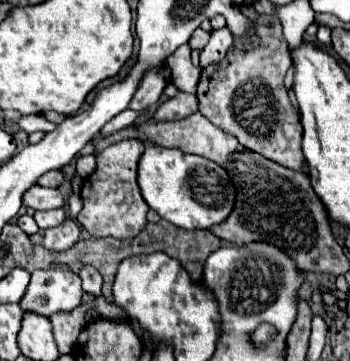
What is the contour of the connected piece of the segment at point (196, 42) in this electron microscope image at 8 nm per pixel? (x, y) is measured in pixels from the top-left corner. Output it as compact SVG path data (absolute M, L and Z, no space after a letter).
M197 28L197 30L193 32L191 40L189 40L189 46L191 46L191 48L197 48L197 50L203 50L203 46L207 44L207 40L209 40L209 32L203 32L201 28Z

